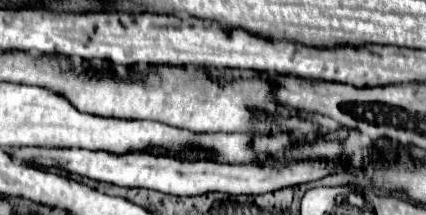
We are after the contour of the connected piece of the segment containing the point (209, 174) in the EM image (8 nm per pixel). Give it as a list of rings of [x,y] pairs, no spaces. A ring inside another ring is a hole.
[[[23,147],[17,151],[19,161],[35,161],[43,167],[61,167],[69,173],[89,177],[103,183],[113,183],[119,187],[145,187],[177,197],[191,197],[191,195],[203,195],[209,191],[219,191],[227,195],[257,195],[267,193],[275,189],[283,189],[289,185],[299,185],[307,181],[321,179],[335,169],[327,163],[319,161],[301,161],[291,163],[285,169],[273,169],[273,167],[261,167],[261,165],[219,165],[211,161],[193,161],[193,163],[181,163],[177,159],[169,157],[155,157],[151,153],[127,153],[123,157],[103,153],[103,151],[85,151],[85,149],[47,149],[47,147]]]

